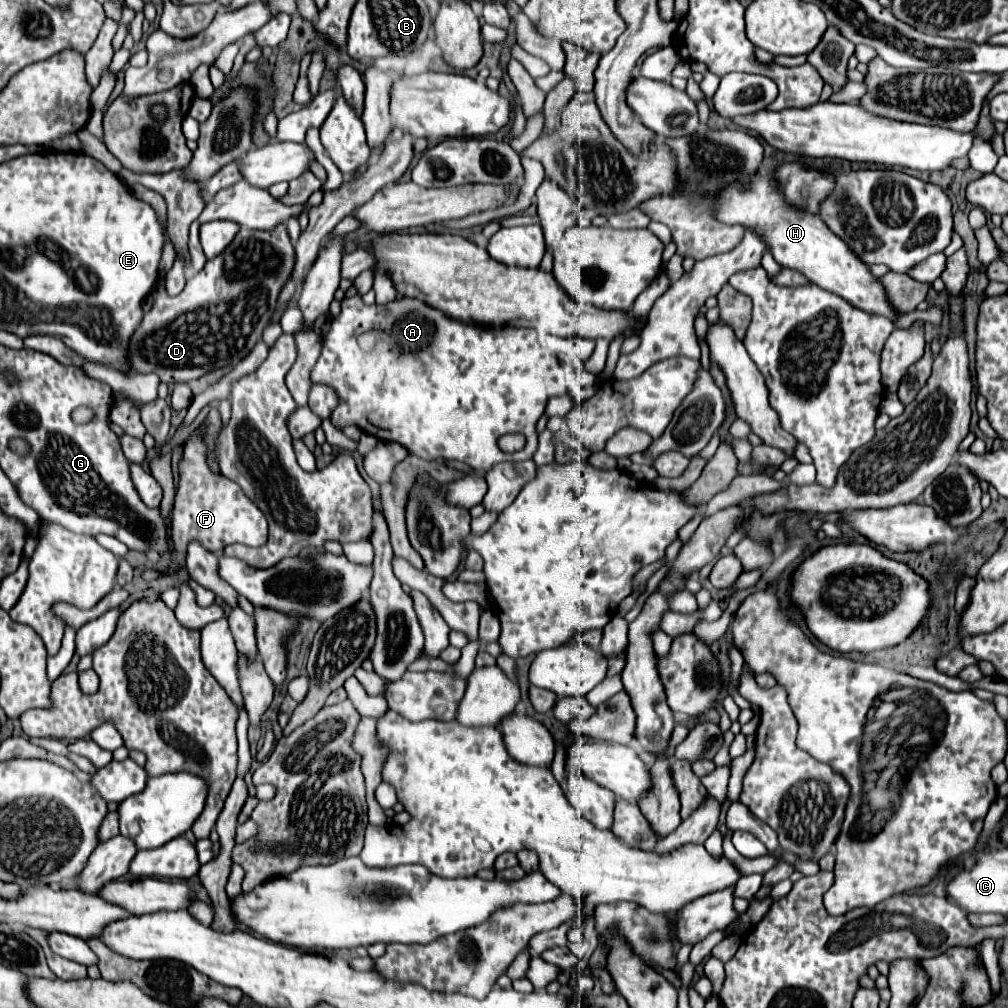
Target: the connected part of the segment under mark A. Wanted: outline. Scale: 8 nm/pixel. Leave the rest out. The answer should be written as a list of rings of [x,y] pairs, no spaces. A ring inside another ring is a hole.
[[[358,295],[344,299],[342,301],[342,313],[332,321],[332,327],[328,331],[328,335],[322,341],[322,355],[318,359],[318,363],[312,369],[312,381],[316,383],[326,383],[332,385],[340,397],[340,405],[338,409],[332,413],[332,423],[340,429],[344,425],[356,425],[362,431],[384,439],[384,441],[398,441],[402,443],[412,455],[426,459],[426,461],[434,461],[438,457],[444,459],[456,459],[462,461],[466,465],[470,465],[472,469],[480,469],[480,471],[488,471],[494,465],[498,465],[500,461],[526,461],[532,459],[536,445],[538,445],[538,435],[536,435],[536,421],[542,417],[544,407],[548,403],[548,397],[558,397],[566,393],[566,383],[562,377],[562,367],[556,361],[554,355],[550,355],[548,351],[544,351],[536,339],[536,331],[534,329],[524,329],[524,327],[486,327],[486,325],[466,325],[464,321],[452,319],[444,313],[440,313],[438,309],[432,309],[430,305],[424,305],[422,301],[416,299],[408,299],[408,297],[398,297],[396,301],[388,303],[388,305],[366,305]],[[506,433],[522,433],[526,437],[526,445],[522,451],[516,453],[504,453],[498,447],[498,439]]]

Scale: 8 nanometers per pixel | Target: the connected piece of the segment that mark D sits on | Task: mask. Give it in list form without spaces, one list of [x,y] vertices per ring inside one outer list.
[[[276,225],[270,231],[240,229],[224,253],[190,277],[186,289],[176,297],[166,293],[164,275],[160,275],[152,291],[154,307],[130,337],[130,369],[156,373],[164,383],[182,383],[226,365],[234,367],[260,341],[292,265],[294,247],[286,225]]]

